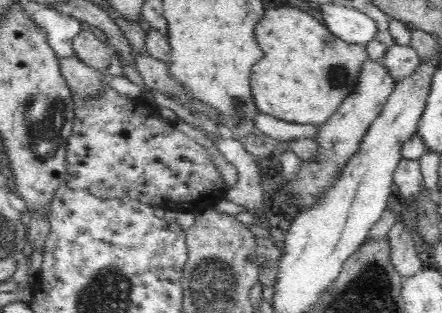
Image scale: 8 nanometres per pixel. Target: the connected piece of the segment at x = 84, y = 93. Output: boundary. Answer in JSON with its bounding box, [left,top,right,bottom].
[57,56,103,98]

